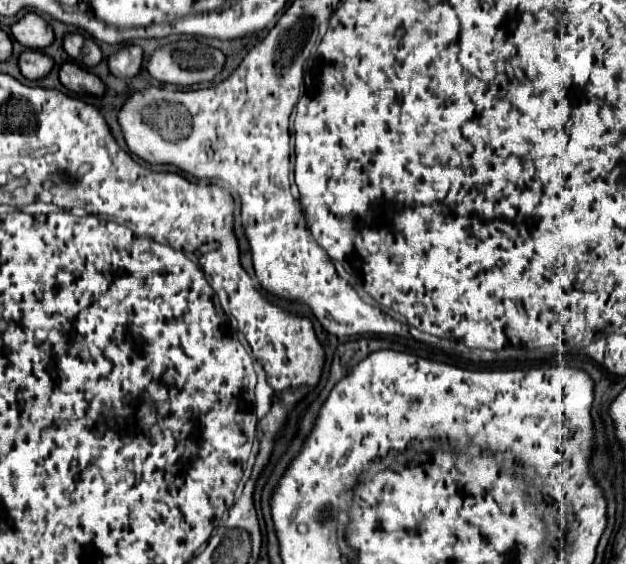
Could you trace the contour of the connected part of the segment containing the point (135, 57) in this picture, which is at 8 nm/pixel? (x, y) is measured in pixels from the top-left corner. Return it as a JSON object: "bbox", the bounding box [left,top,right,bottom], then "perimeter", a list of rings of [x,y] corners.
{"bbox":[109,45,143,79],"perimeter":[[[127,45],[109,57],[109,69],[119,79],[133,79],[143,65],[143,49],[139,45]]]}

